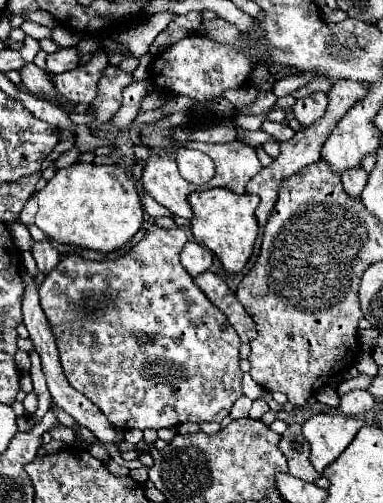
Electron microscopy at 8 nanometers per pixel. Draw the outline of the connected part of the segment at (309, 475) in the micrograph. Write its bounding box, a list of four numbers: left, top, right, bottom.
[278,424,320,482]

